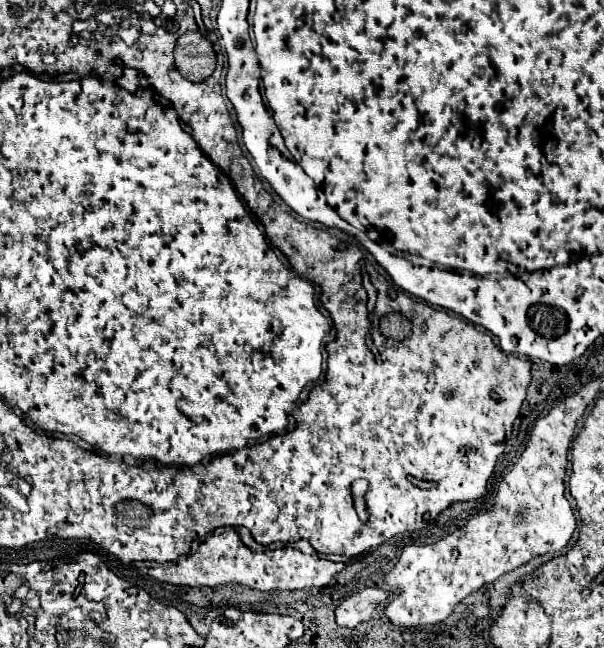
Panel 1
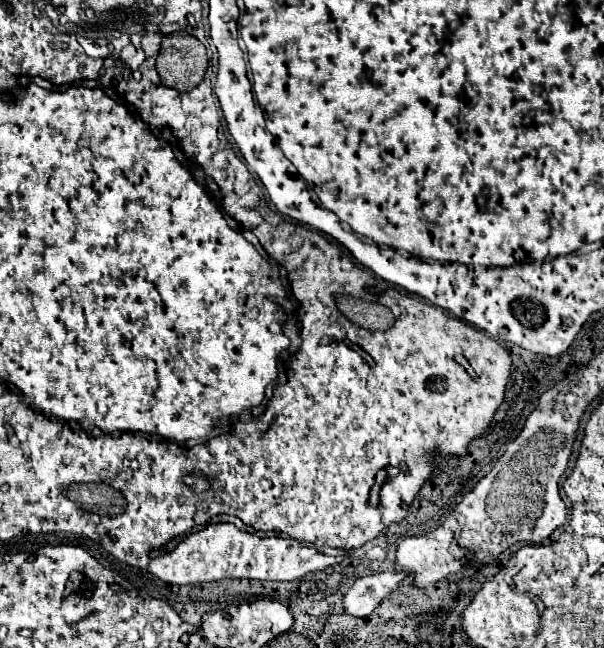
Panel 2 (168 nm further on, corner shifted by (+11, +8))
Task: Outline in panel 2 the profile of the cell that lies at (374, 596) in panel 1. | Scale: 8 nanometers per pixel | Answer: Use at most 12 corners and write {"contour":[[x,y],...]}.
{"contour":[[407,572],[357,578],[343,598],[345,612],[369,616]]}

